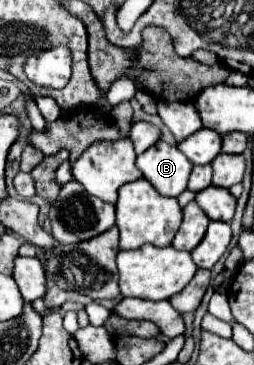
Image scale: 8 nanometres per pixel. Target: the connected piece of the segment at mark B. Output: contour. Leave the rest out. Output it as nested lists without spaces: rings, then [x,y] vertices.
[[[162,140],[150,146],[146,152],[138,154],[136,166],[162,196],[182,194],[192,172],[188,158],[176,146],[170,146]]]

